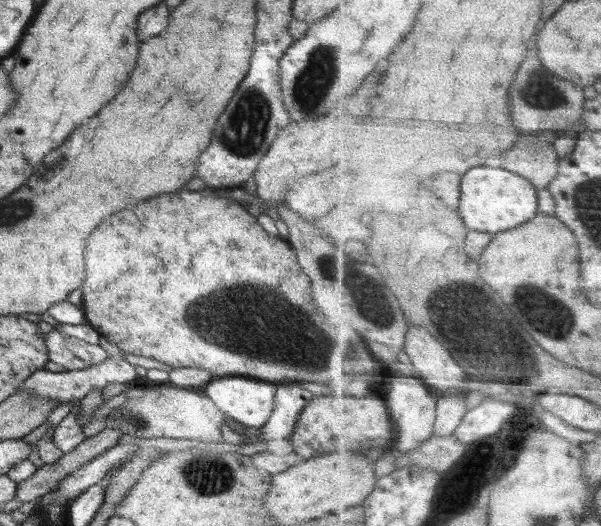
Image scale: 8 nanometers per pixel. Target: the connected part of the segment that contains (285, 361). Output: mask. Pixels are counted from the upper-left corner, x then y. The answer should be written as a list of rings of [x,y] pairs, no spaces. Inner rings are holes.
[[[211,188],[203,189],[201,192],[181,190],[181,192],[175,192],[175,194],[165,194],[165,196],[159,198],[159,206],[157,206],[157,198],[151,198],[151,200],[145,200],[145,202],[131,206],[129,210],[123,210],[123,212],[109,216],[89,236],[84,258],[86,276],[85,282],[80,287],[84,318],[95,330],[99,331],[100,335],[107,336],[113,344],[126,354],[157,359],[173,369],[199,368],[199,370],[207,370],[209,374],[213,374],[215,377],[241,376],[276,385],[301,383],[317,390],[330,390],[330,388],[321,388],[323,382],[329,382],[327,386],[351,384],[353,386],[351,390],[361,390],[362,378],[366,371],[380,367],[375,362],[377,359],[375,353],[371,351],[369,345],[364,343],[361,332],[353,326],[349,325],[351,350],[333,350],[333,325],[327,322],[326,318],[323,318],[323,314],[320,310],[317,310],[317,306],[313,302],[311,279],[298,263],[296,250],[285,238],[271,235],[263,230],[257,224],[255,216],[251,216],[243,203],[237,202],[233,198],[219,197],[217,191]],[[151,258],[157,258],[159,270],[185,270],[185,272],[181,276],[175,276],[175,278],[151,278],[149,276]]]

